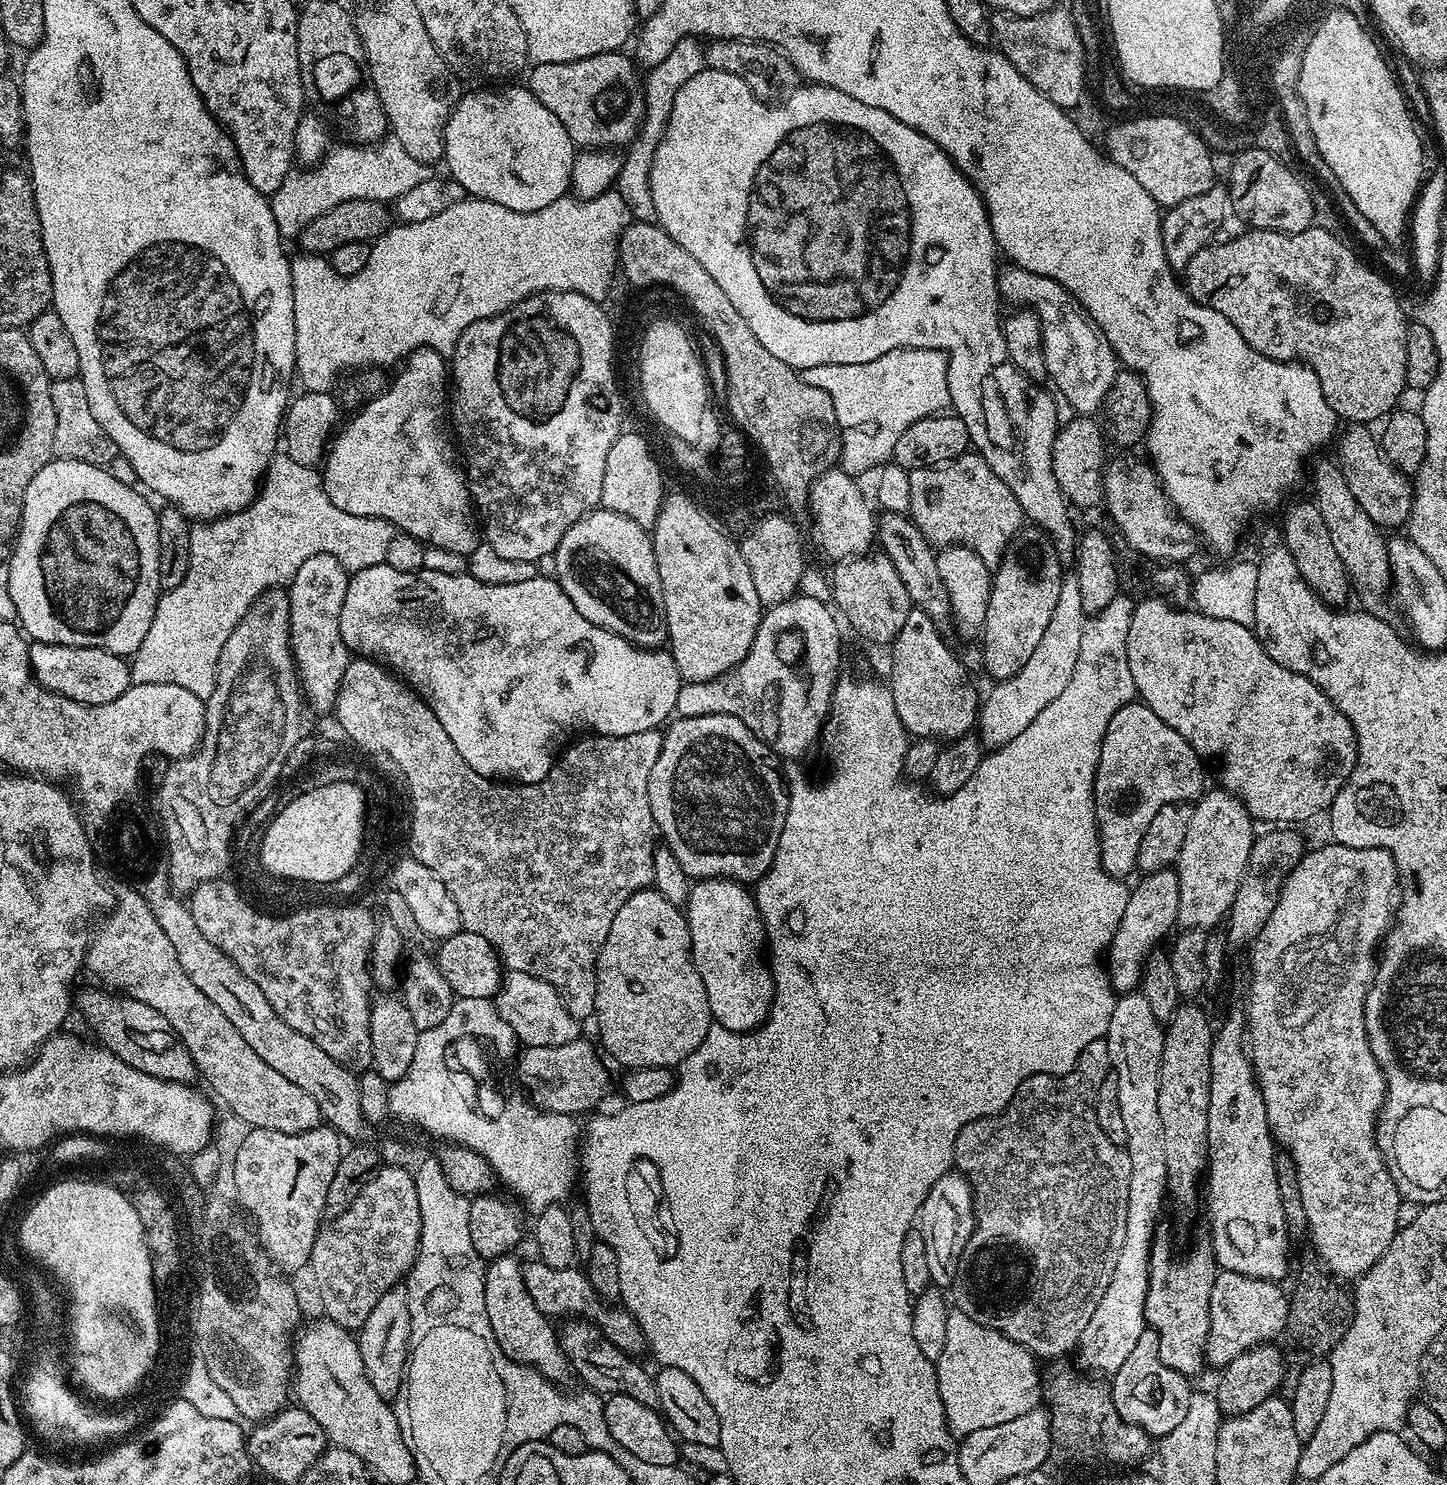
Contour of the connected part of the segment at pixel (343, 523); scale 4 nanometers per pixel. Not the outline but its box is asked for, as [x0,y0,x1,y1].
[130,454,394,701]

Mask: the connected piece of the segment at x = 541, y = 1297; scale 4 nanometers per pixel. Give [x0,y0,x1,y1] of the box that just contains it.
[522,1258,646,1357]

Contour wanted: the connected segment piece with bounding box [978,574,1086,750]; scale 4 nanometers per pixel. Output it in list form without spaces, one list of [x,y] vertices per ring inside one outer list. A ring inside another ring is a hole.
[[[1075,574],[1065,575],[1060,581],[1054,614],[1042,633],[1034,654],[1030,654],[1026,661],[1026,666],[1022,666],[1022,670],[1018,670],[1018,674],[1014,674],[1009,680],[993,683],[988,696],[986,692],[983,697],[978,717],[978,735],[985,749],[995,750],[1018,738],[1018,734],[1022,734],[1022,730],[1026,730],[1026,726],[1030,726],[1030,722],[1034,722],[1034,718],[1038,718],[1038,714],[1042,714],[1042,710],[1046,710],[1046,706],[1050,706],[1050,702],[1054,702],[1054,698],[1058,698],[1062,690],[1066,690],[1078,662],[1085,619],[1078,578]]]

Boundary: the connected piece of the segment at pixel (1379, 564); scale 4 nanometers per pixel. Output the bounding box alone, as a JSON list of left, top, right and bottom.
[1310,456,1393,614]

